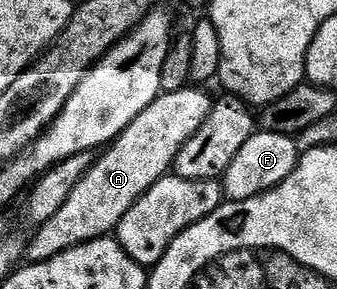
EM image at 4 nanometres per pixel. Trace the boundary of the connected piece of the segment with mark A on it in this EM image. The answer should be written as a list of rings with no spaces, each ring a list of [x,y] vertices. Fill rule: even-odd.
[[[185,88],[180,91],[170,91],[168,93],[161,93],[158,98],[154,100],[152,104],[144,112],[137,116],[137,118],[120,134],[116,137],[115,142],[111,143],[111,146],[104,152],[106,153],[101,159],[98,158],[94,163],[88,173],[81,179],[78,185],[73,188],[73,192],[71,192],[66,204],[62,206],[62,210],[56,214],[55,217],[48,219],[45,223],[39,225],[39,228],[36,236],[33,238],[32,242],[29,241],[28,244],[28,256],[32,262],[44,262],[46,259],[52,259],[56,255],[60,255],[62,251],[68,250],[70,247],[80,246],[82,243],[93,242],[93,240],[97,238],[107,237],[110,233],[115,231],[116,226],[122,220],[122,216],[126,216],[126,212],[130,212],[130,208],[132,205],[137,202],[142,195],[148,191],[158,180],[162,180],[166,177],[166,175],[175,167],[176,157],[178,156],[180,150],[185,146],[187,142],[194,135],[197,134],[198,131],[202,128],[206,119],[212,114],[214,109],[214,98],[211,98],[210,95],[207,94],[207,89],[204,88],[196,88],[200,90],[192,90],[192,88]]]

